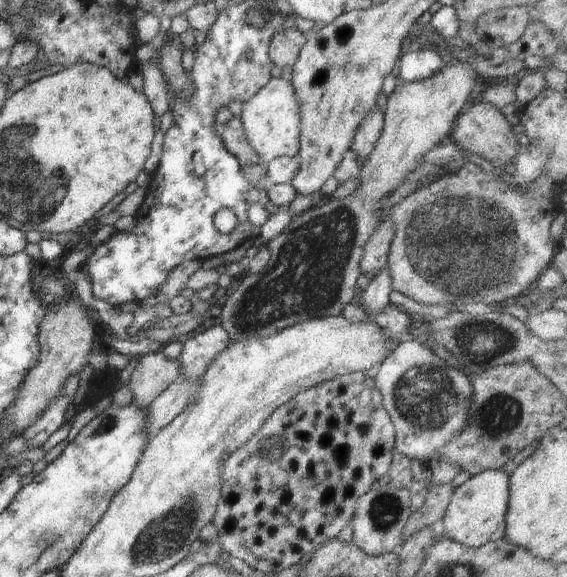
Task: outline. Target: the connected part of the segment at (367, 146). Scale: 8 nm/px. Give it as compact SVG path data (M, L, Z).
M372 106L364 119L359 123L354 140L351 143L350 155L364 161L374 149L383 130L385 115L379 106Z

